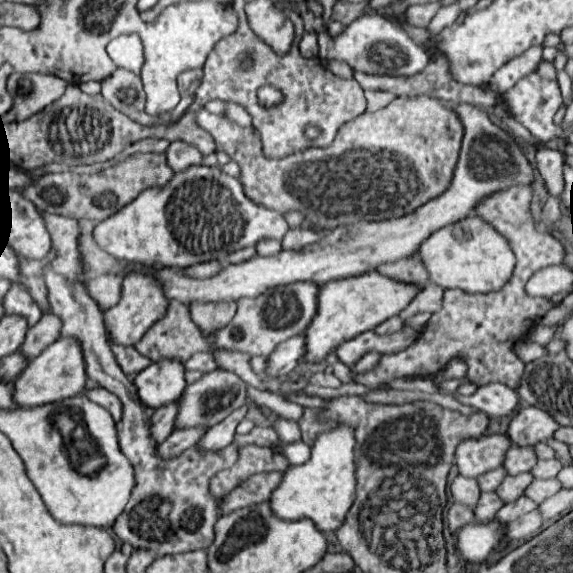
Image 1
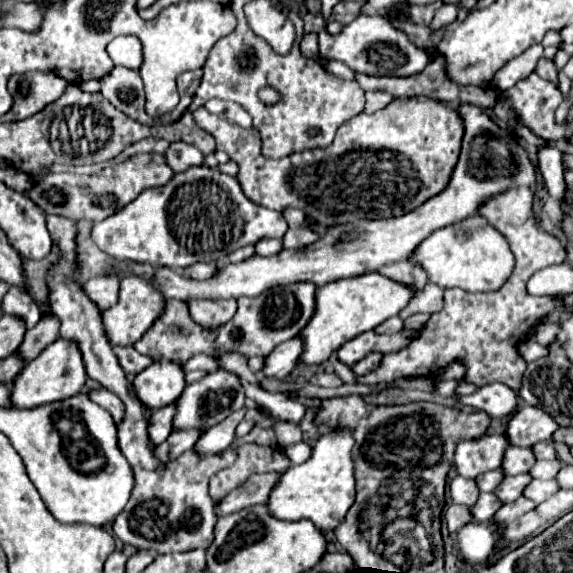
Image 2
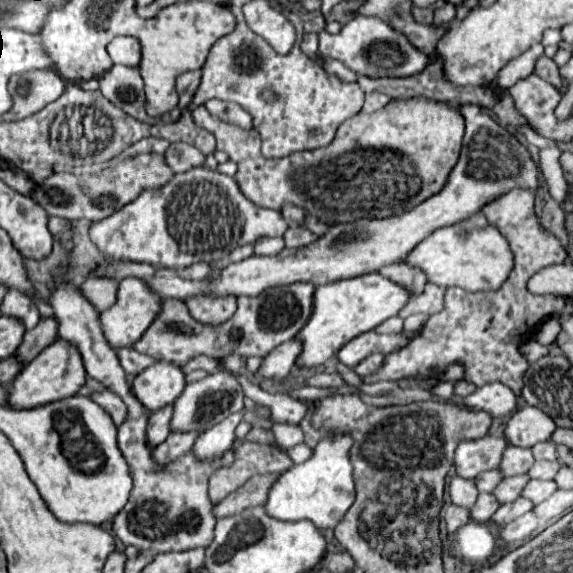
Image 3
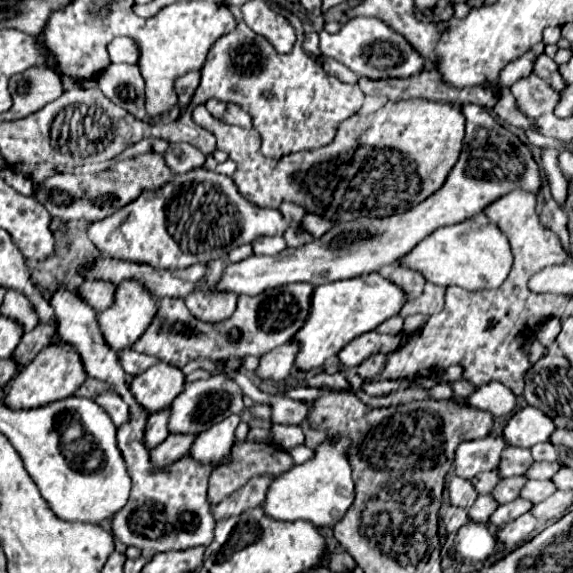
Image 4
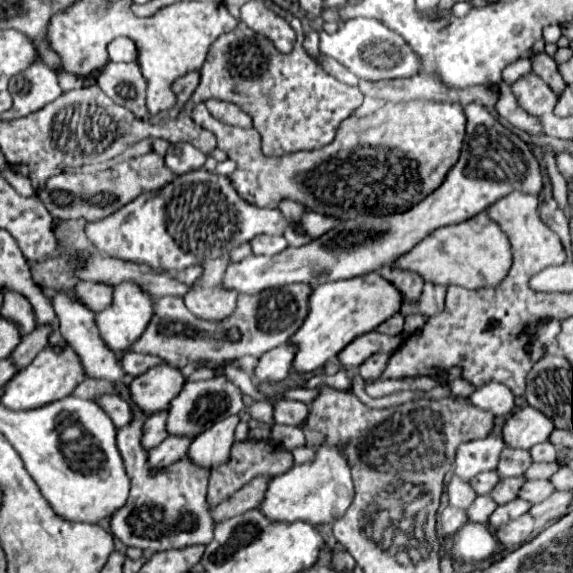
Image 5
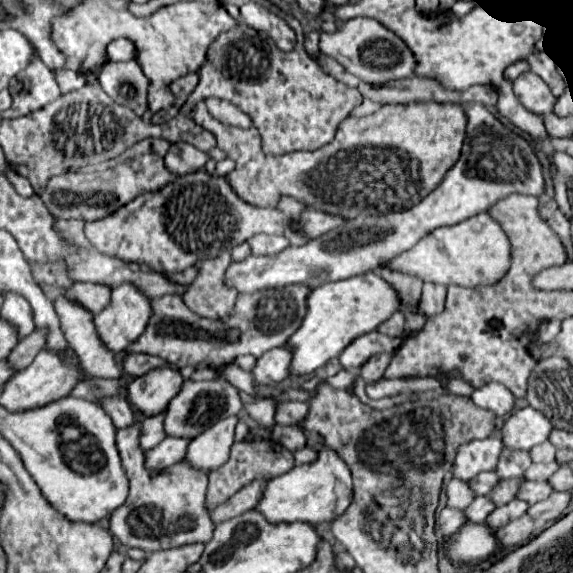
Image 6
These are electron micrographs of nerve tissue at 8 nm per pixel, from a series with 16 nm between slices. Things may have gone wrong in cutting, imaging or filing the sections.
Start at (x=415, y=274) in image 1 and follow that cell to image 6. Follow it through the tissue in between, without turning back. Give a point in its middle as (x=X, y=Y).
(x=409, y=288)

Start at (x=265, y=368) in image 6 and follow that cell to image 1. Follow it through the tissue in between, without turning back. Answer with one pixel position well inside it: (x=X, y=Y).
(x=289, y=354)

